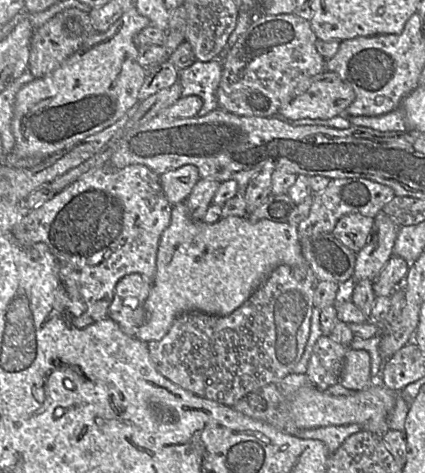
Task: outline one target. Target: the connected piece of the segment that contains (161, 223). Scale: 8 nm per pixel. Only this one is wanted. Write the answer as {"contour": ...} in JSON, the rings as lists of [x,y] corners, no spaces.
{"contour":[[[108,164],[105,167],[95,169],[87,173],[82,178],[70,184],[68,187],[56,194],[52,199],[40,204],[32,210],[26,211],[24,227],[31,242],[42,243],[46,245],[48,251],[55,260],[53,266],[57,271],[57,276],[65,285],[67,293],[71,293],[71,298],[69,300],[71,302],[73,300],[77,301],[74,310],[77,313],[80,313],[81,324],[83,326],[89,326],[97,321],[109,318],[108,309],[114,297],[115,287],[120,279],[122,279],[124,276],[131,273],[139,273],[148,281],[153,279],[156,272],[156,259],[160,238],[170,223],[172,206],[173,205],[168,202],[164,195],[160,184],[159,175],[150,170],[145,165],[133,164],[124,168],[114,168]]]}

